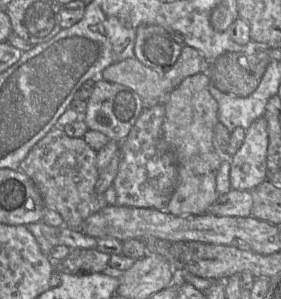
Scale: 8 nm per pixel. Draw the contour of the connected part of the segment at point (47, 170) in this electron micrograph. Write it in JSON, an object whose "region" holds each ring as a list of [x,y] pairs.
{"region":[[[52,128],[29,151],[20,163],[25,173],[39,190],[44,206],[57,211],[63,218],[63,225],[79,231],[82,223],[92,214],[107,206],[104,194],[96,192],[99,170],[96,167],[97,151],[83,138],[69,137],[63,128]]]}

